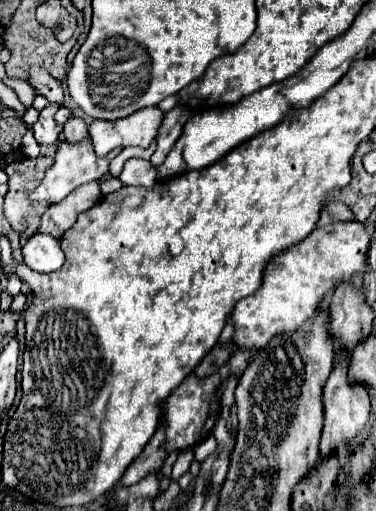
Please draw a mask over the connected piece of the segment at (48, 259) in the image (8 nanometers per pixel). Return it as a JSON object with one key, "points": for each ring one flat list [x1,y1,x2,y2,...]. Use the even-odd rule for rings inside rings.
{"points":[[35,233,25,241,21,251,23,251,25,265,29,265,33,271,39,271,39,273,57,271,65,261,59,241,51,235]]}

